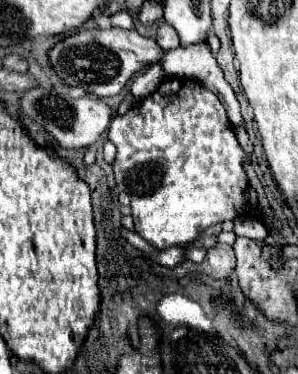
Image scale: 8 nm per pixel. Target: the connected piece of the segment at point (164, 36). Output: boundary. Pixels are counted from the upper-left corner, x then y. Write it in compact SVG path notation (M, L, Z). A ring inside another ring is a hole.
M161 21L159 29L157 29L157 43L163 49L173 49L179 45L179 35L175 29L169 29L169 25L165 21Z

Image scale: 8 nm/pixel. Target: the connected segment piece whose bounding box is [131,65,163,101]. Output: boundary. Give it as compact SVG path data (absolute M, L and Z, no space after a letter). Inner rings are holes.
M151 65L143 75L139 75L137 79L133 79L131 83L131 93L135 95L135 99L139 101L141 97L147 97L149 93L153 93L153 89L157 89L157 85L163 81L163 73L159 65Z

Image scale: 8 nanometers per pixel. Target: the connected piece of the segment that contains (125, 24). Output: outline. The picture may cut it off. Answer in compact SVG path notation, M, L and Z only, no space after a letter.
M121 11L121 13L111 15L111 23L113 23L115 27L123 27L123 29L135 29L135 23L133 23L133 19L127 15L127 11Z

